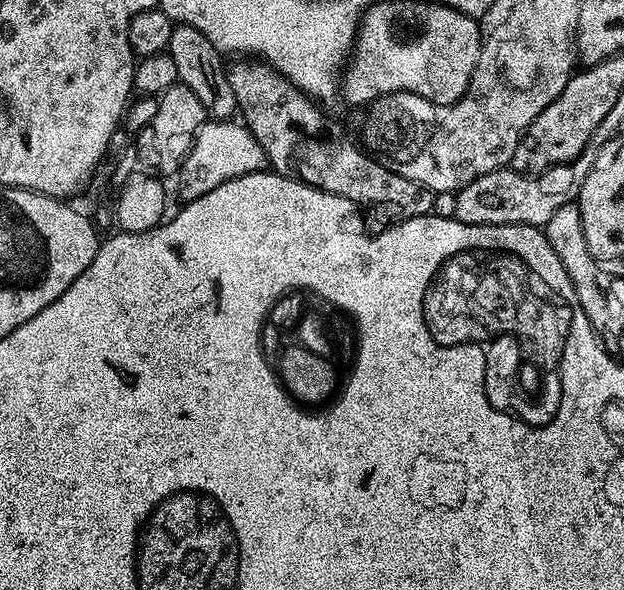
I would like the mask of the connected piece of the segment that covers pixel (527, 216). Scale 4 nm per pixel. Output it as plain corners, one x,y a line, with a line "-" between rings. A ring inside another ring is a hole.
586,145
580,156
565,165
550,165
538,177
526,177
513,168
494,169
488,175
465,185
455,194
457,217
471,225
537,225
544,227
560,207
575,202
584,180
592,169
598,149

